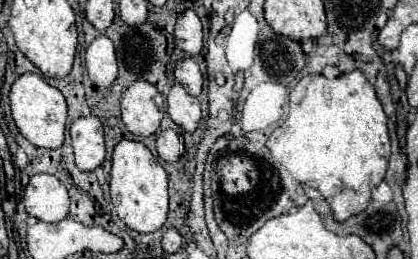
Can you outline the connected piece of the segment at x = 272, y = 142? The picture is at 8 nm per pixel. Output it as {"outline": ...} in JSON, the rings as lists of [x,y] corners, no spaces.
{"outline":[[[359,70],[341,74],[333,80],[321,74],[311,74],[301,78],[291,90],[287,120],[267,138],[267,148],[295,180],[319,190],[331,204],[335,220],[343,222],[369,206],[371,190],[385,178],[391,156],[387,123],[388,118],[377,100],[375,88]]]}

